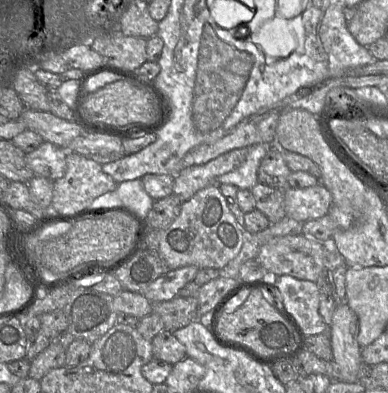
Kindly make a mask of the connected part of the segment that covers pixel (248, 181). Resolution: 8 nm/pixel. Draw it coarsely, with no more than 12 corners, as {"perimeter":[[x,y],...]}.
{"perimeter":[[267,144],[248,147],[244,162],[220,175],[216,184],[251,189],[258,183],[258,168]]}

